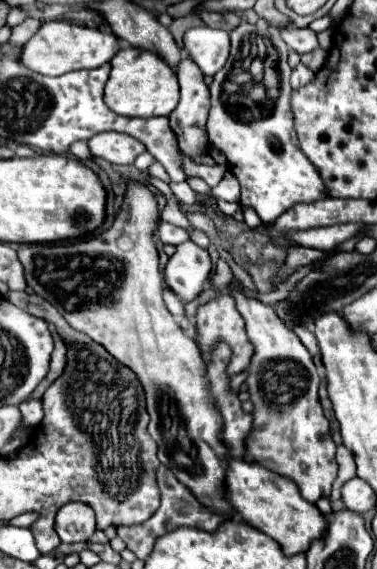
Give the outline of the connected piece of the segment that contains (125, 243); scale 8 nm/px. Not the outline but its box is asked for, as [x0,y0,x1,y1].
[17,180,233,512]

